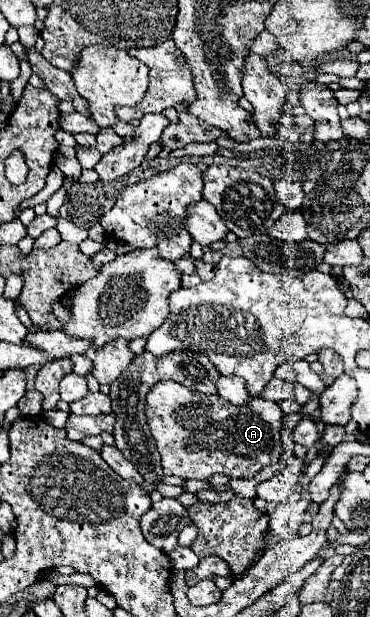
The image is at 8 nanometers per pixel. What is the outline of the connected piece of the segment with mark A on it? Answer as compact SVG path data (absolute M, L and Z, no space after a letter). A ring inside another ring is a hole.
M159 381L147 397L147 421L151 425L151 435L157 441L161 453L161 465L165 475L175 475L181 479L211 479L217 473L249 479L255 477L263 467L277 463L283 453L281 443L281 407L263 397L251 397L249 405L237 407L223 397L191 391L175 381Z

